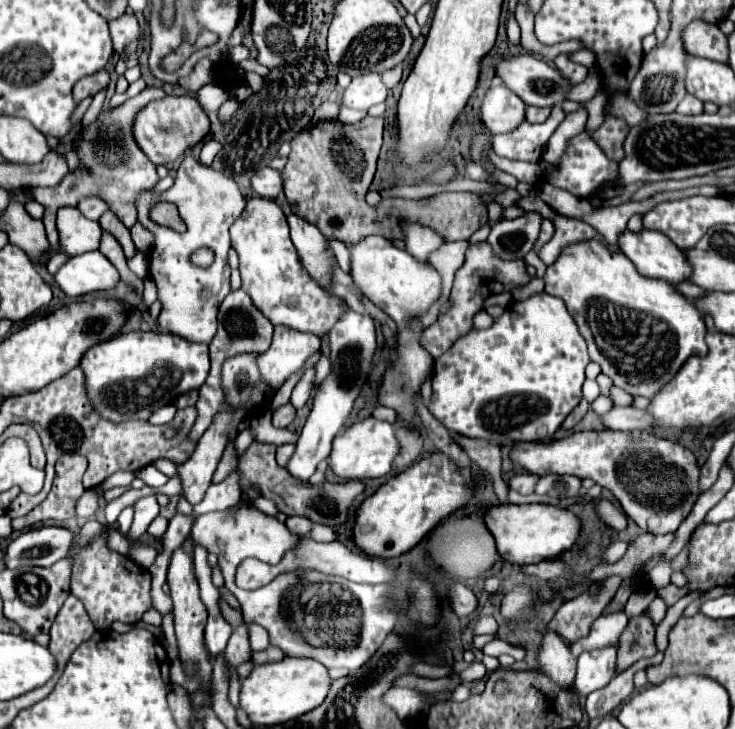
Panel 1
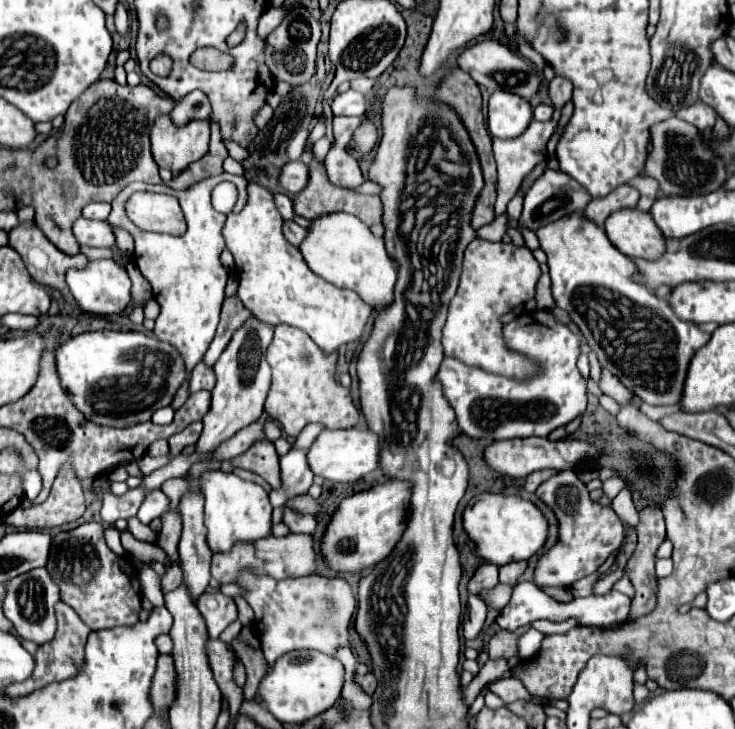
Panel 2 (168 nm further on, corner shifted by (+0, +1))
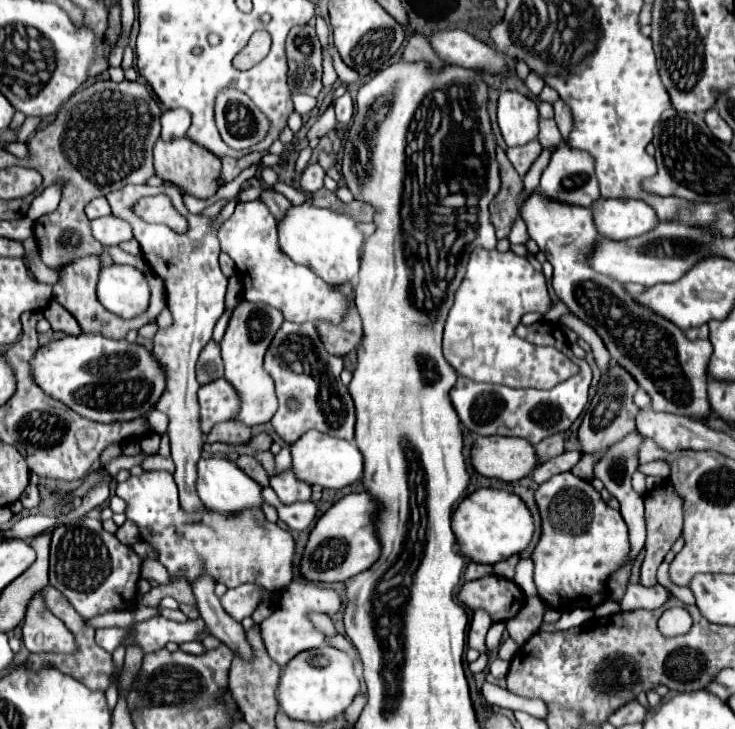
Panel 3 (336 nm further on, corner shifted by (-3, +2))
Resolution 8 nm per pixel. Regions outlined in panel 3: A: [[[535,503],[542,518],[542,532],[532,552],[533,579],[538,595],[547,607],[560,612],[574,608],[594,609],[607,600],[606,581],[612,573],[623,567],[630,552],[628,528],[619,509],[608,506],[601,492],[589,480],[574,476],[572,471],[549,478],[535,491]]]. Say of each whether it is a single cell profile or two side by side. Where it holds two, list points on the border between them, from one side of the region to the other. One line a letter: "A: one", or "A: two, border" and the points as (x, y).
A: one

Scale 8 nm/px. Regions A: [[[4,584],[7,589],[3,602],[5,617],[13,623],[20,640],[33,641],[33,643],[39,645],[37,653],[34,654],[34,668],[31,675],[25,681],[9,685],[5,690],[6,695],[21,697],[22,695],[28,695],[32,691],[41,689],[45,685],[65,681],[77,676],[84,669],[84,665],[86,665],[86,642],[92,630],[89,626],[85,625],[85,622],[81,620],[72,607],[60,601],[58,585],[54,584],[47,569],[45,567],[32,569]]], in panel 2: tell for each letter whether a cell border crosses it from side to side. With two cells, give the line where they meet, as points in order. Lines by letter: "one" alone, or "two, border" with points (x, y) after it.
A: two, border (59, 601), (53, 606), (56, 622), (54, 636), (39, 646)

